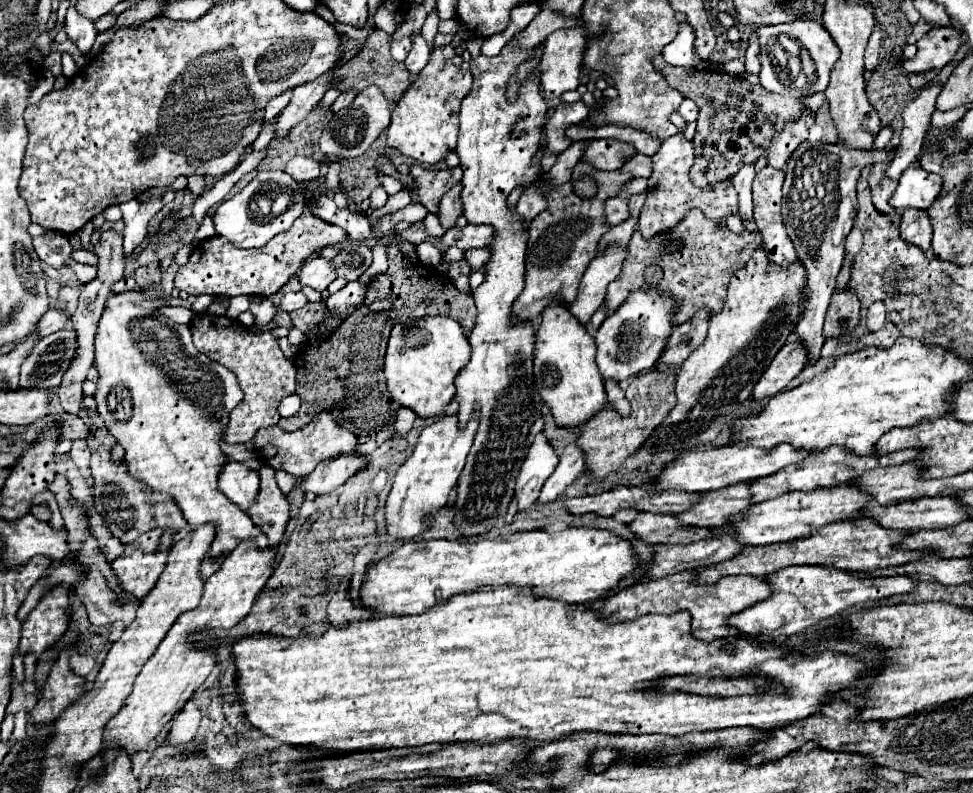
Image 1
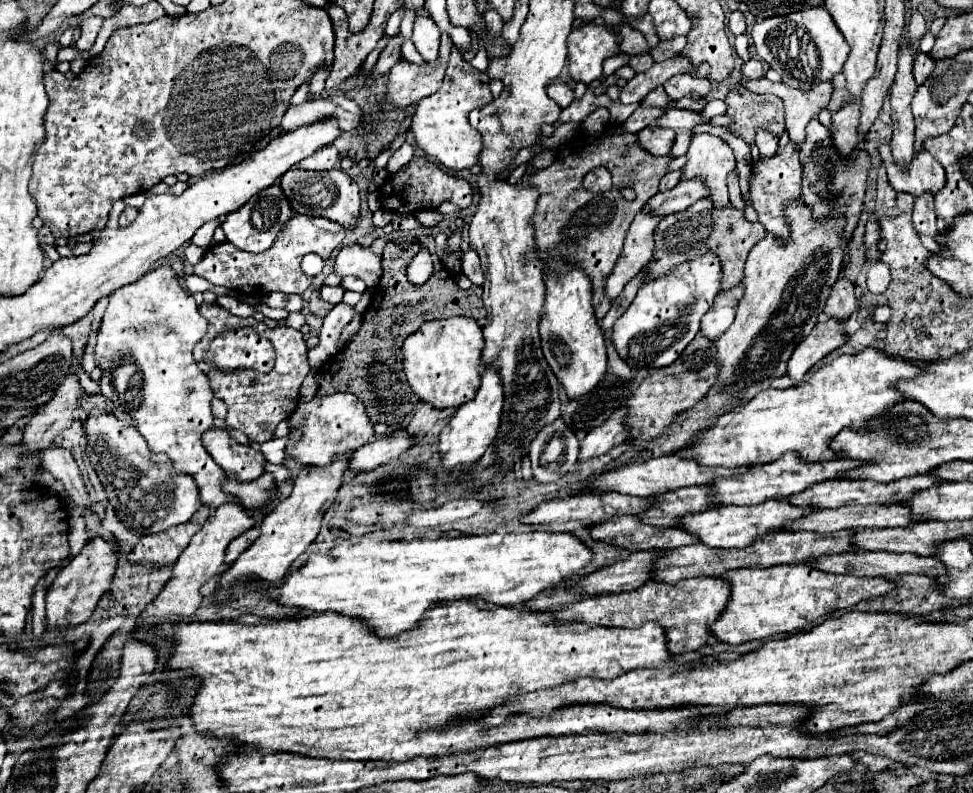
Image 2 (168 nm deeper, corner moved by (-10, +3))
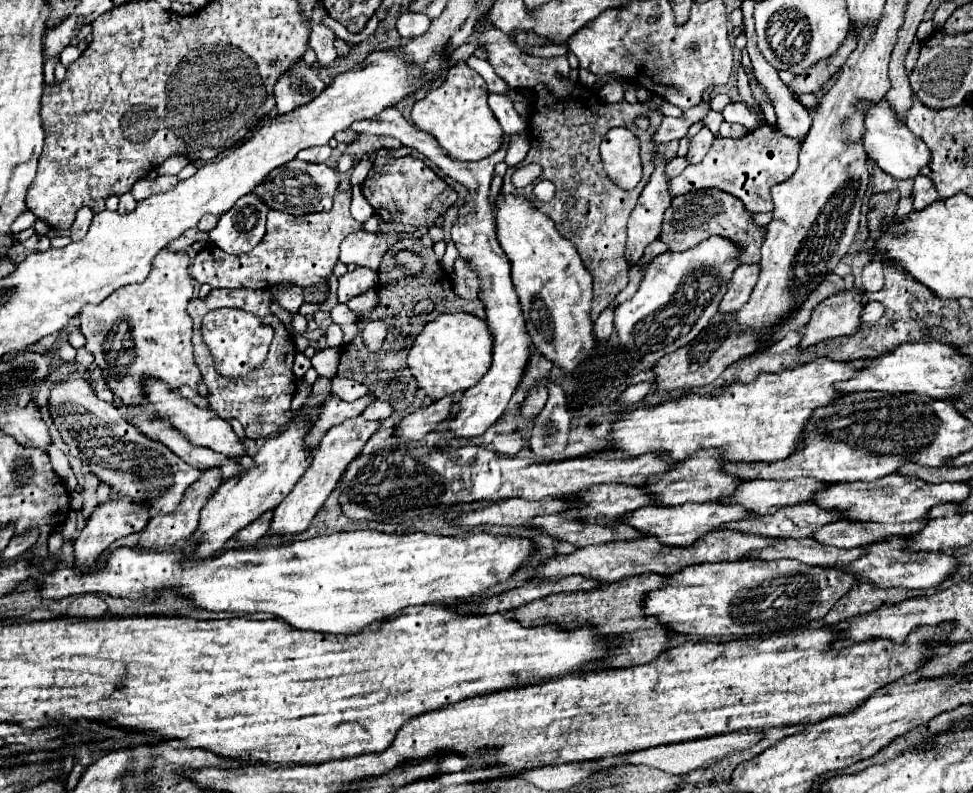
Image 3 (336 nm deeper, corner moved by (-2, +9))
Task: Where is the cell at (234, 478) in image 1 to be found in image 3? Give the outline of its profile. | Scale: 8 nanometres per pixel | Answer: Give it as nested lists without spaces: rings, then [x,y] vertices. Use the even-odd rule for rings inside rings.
[[[146,381],[144,391],[146,391],[146,399],[156,407],[158,415],[168,419],[192,445],[214,449],[214,451],[218,451],[218,453],[222,453],[222,455],[226,455],[230,459],[246,455],[246,447],[244,447],[242,439],[234,433],[230,423],[220,419],[212,409],[200,409],[198,405],[184,399],[180,393],[172,393],[162,381]]]

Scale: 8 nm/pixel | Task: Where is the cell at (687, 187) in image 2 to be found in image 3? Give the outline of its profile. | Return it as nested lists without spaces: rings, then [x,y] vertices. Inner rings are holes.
[[[760,125],[758,129],[750,131],[740,139],[716,139],[702,163],[688,165],[678,177],[668,181],[668,191],[672,197],[676,197],[682,193],[714,187],[738,197],[744,203],[744,207],[752,213],[772,211],[770,189],[796,173],[798,153],[798,141],[782,135],[776,127]]]

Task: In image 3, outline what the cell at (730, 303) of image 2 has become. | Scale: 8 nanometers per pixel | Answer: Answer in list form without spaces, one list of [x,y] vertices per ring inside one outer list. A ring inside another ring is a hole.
[[[740,265],[726,285],[726,295],[722,297],[722,305],[718,305],[718,311],[720,313],[738,311],[748,301],[756,281],[758,281],[758,265]]]

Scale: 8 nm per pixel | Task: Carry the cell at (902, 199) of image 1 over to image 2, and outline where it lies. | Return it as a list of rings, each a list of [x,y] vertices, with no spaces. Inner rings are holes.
[[[890,143],[880,145],[878,153],[880,153],[880,159],[882,159],[882,165],[888,171],[888,181],[896,191],[906,191],[906,193],[912,193],[912,195],[922,195],[924,191],[936,193],[946,183],[944,181],[946,179],[944,167],[926,149],[918,151],[912,157],[906,171],[904,171],[904,167],[898,167],[896,159],[892,157]]]

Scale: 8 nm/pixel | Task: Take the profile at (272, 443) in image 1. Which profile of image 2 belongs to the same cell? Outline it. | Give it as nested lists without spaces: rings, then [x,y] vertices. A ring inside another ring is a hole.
[[[334,393],[330,397],[314,397],[312,401],[314,401],[314,405],[312,405],[312,413],[308,415],[308,419],[304,419],[300,425],[294,425],[294,421],[292,421],[292,429],[302,429],[304,439],[290,441],[290,445],[286,449],[286,453],[300,465],[326,467],[332,463],[334,455],[350,453],[350,451],[362,447],[364,443],[368,443],[370,437],[374,437],[374,427],[366,415],[366,407],[362,401],[356,399],[356,395]]]

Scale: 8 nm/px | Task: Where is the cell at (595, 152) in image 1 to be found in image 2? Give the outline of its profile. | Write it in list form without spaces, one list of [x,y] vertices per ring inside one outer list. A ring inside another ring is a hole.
[[[650,125],[638,133],[638,139],[642,147],[646,147],[646,151],[650,151],[652,155],[668,155],[676,141],[676,131]]]

